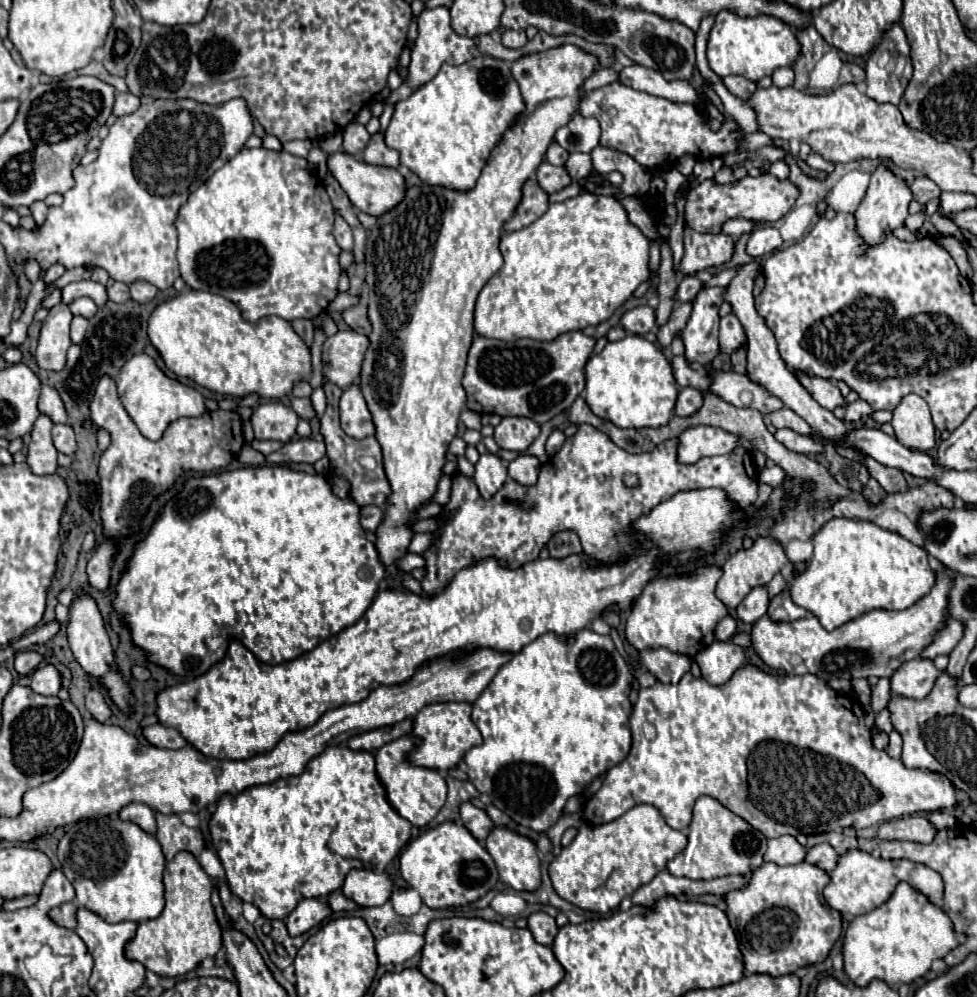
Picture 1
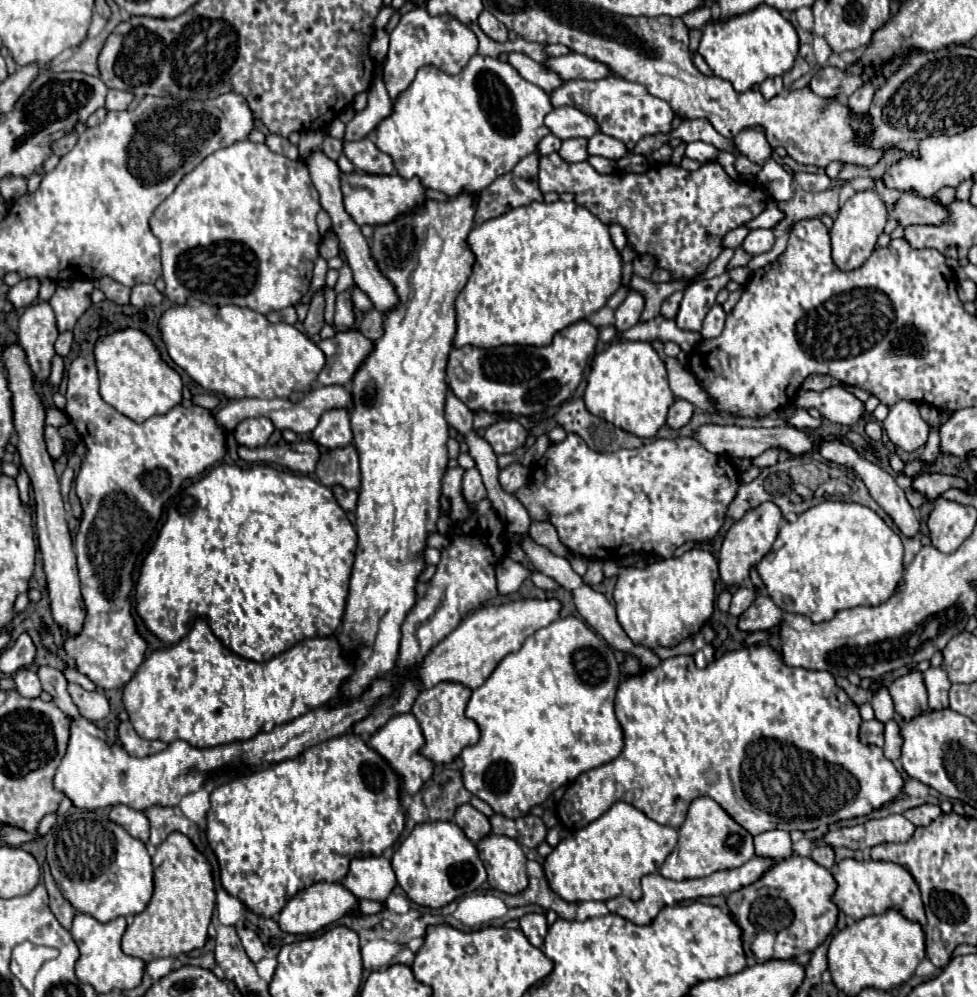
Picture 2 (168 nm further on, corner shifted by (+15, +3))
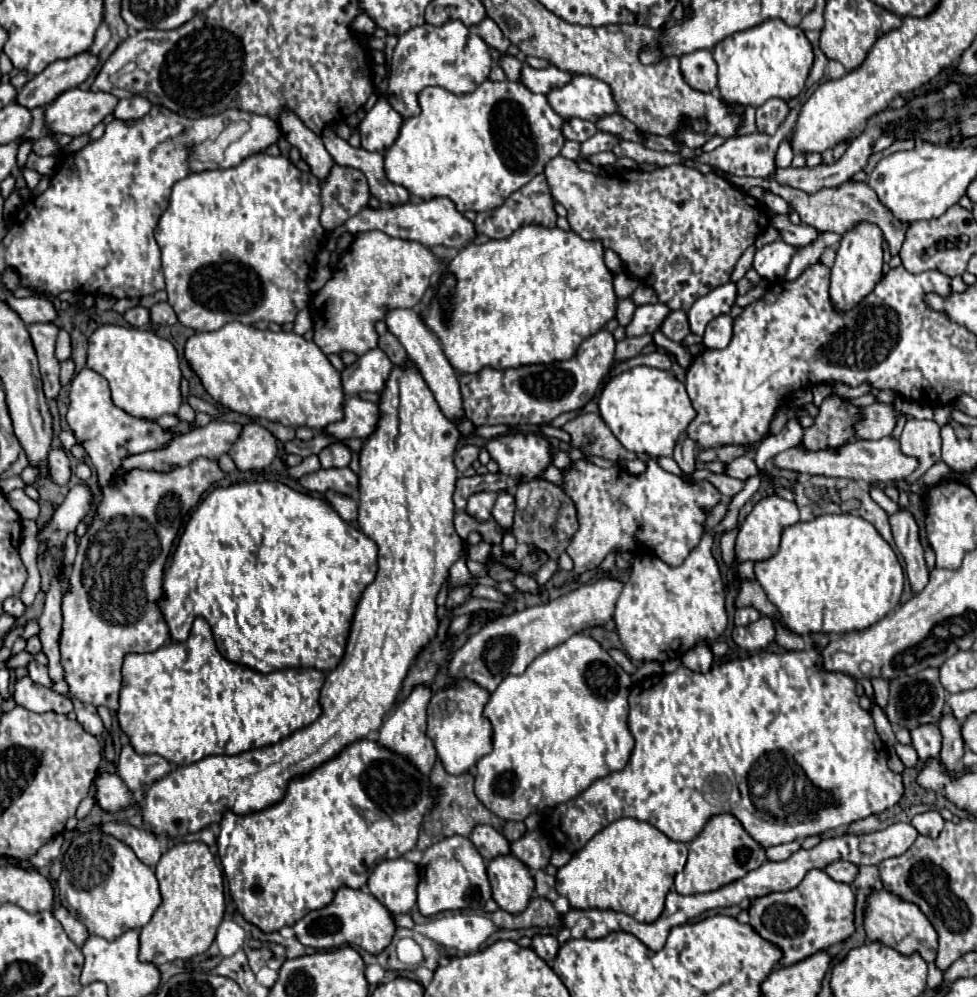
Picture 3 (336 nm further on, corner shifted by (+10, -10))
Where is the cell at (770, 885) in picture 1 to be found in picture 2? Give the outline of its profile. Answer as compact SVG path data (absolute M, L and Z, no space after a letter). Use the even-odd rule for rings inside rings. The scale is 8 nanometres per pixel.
M792 855L778 861L756 883L734 891L728 897L728 909L742 927L748 945L760 931L770 931L776 935L774 959L798 959L814 951L836 927L838 907L832 901L836 887L836 879L828 869L810 857Z

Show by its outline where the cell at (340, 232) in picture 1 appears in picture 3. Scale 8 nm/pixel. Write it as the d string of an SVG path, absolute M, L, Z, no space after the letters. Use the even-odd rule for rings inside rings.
M333 166L329 178L321 184L321 196L321 226L331 232L367 204L369 186L359 170L347 166Z

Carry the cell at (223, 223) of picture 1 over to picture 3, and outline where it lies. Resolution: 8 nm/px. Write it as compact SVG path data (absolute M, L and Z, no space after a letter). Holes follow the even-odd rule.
M259 152L245 158L235 168L205 170L179 180L171 190L169 206L155 230L169 304L173 306L177 320L197 332L213 332L233 320L241 324L255 324L261 320L277 324L293 322L311 302L307 280L325 240L319 216L319 180L309 172L297 170L283 156Z

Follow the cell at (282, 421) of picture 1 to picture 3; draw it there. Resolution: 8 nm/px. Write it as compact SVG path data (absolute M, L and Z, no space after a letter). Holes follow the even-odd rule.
M249 424L233 444L229 456L239 470L263 470L277 456L277 440L263 426Z

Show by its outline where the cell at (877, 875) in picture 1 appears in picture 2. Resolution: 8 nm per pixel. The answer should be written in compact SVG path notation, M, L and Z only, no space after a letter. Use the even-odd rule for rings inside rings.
M844 859L838 863L834 877L838 883L834 901L840 907L840 911L844 911L854 921L860 921L868 915L882 915L888 909L896 909L906 919L926 925L926 915L924 915L924 905L920 899L918 885L914 883L912 875L904 867L900 867L896 863L884 863L884 861Z

